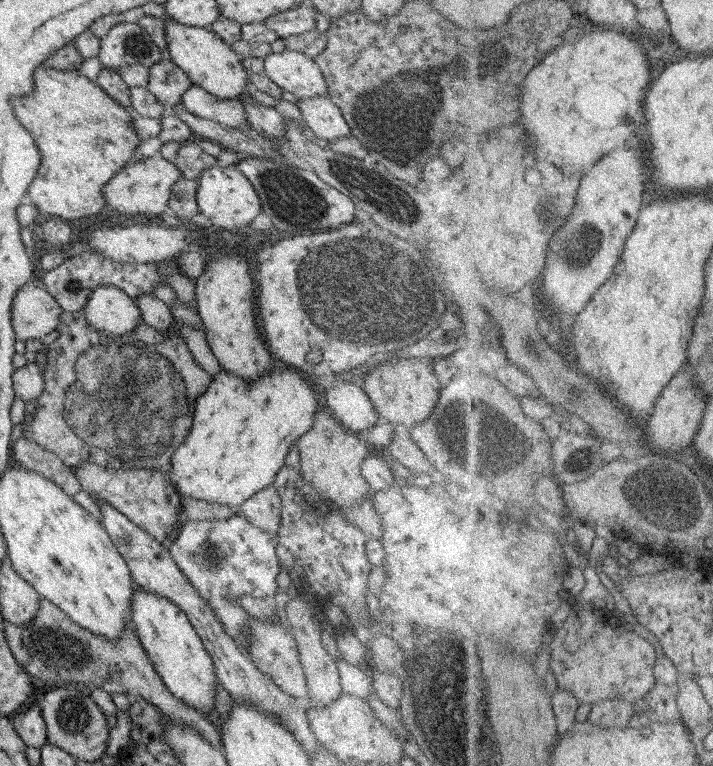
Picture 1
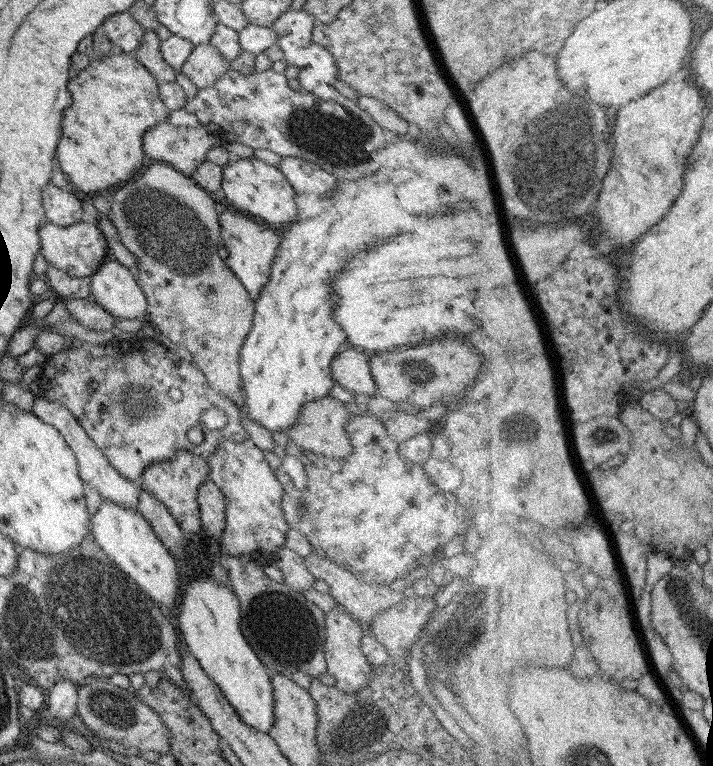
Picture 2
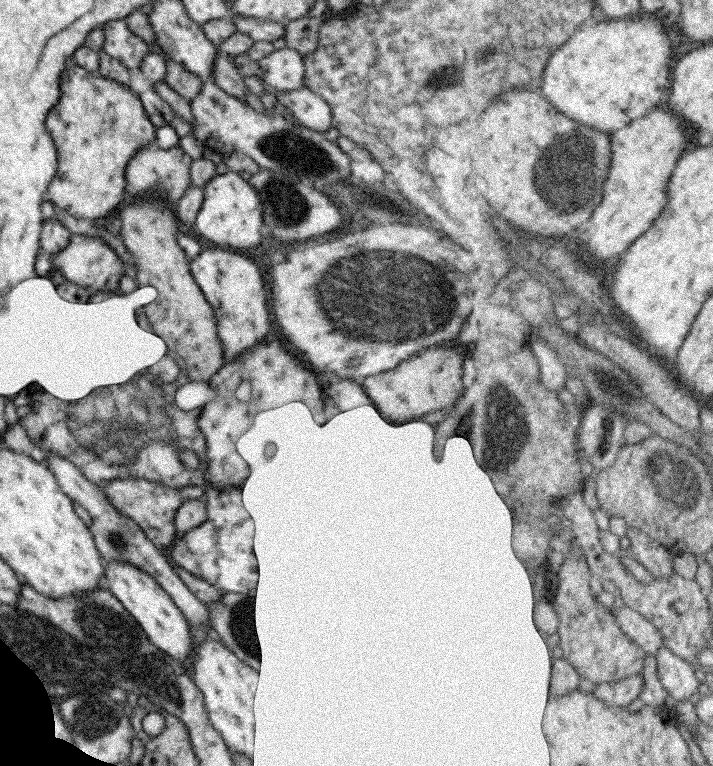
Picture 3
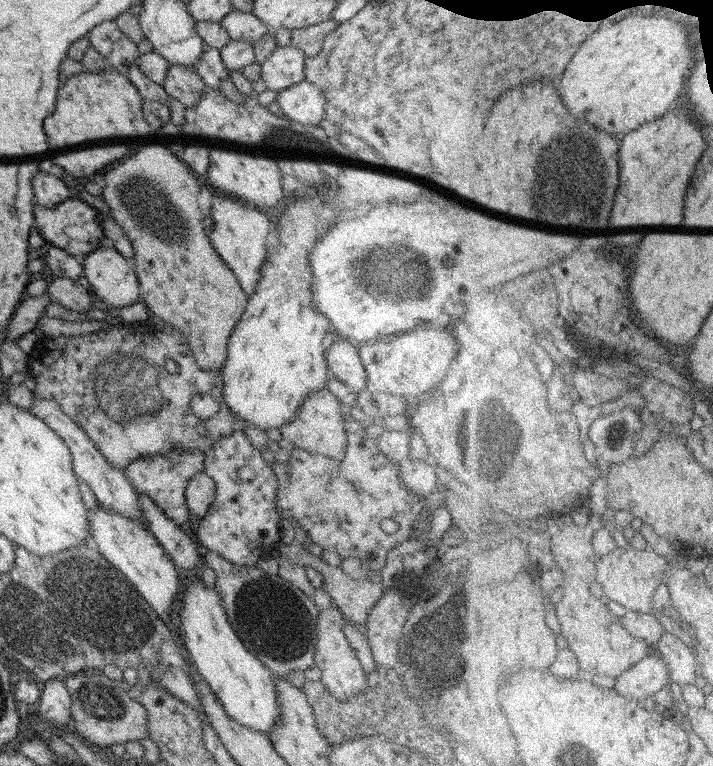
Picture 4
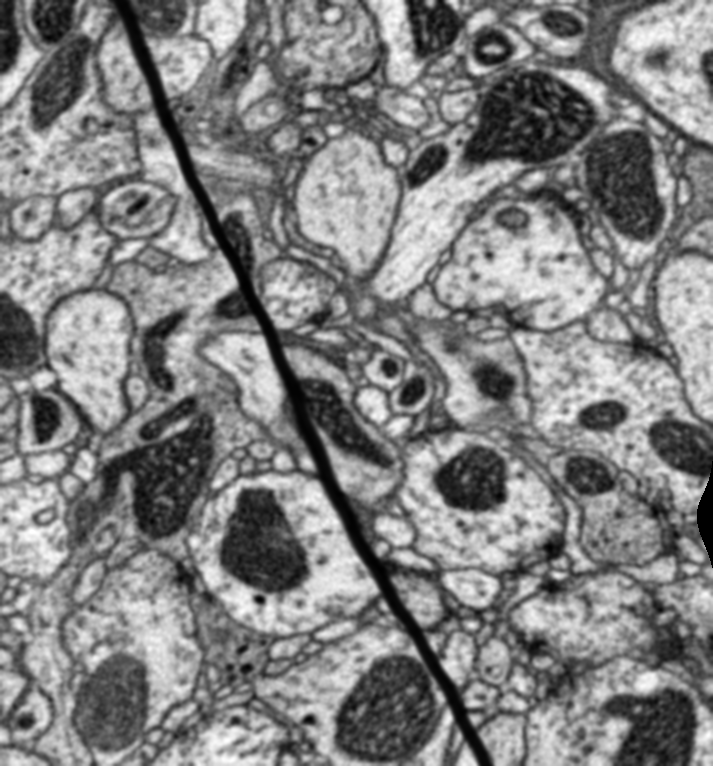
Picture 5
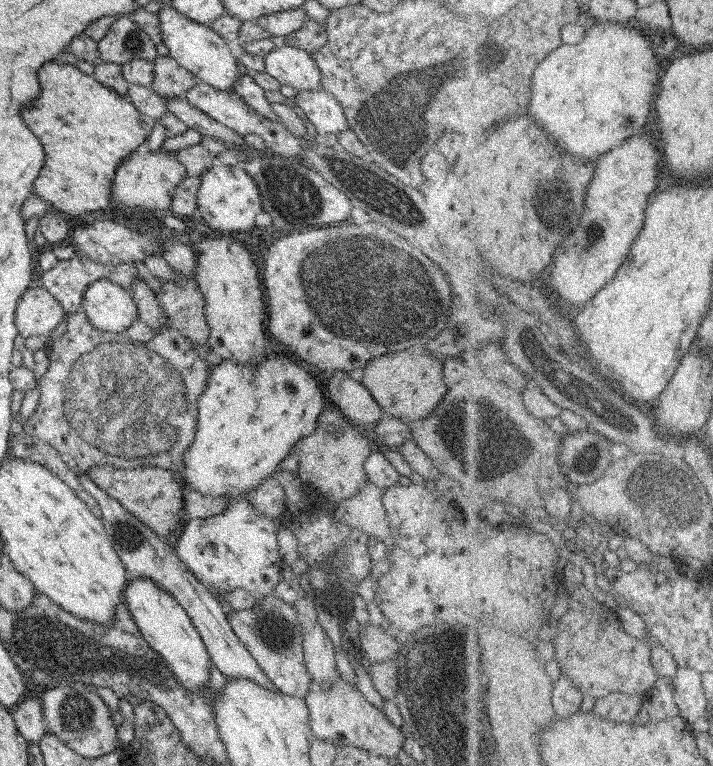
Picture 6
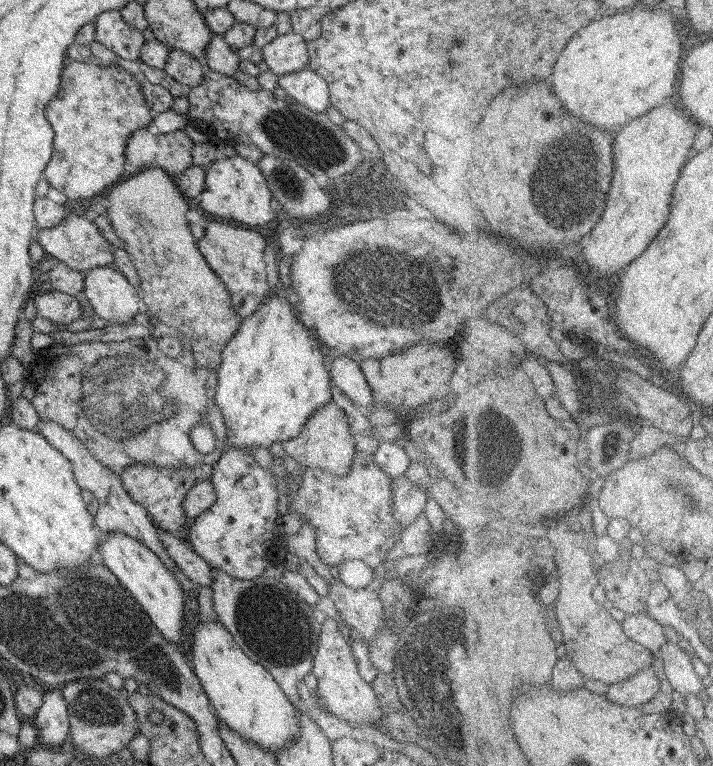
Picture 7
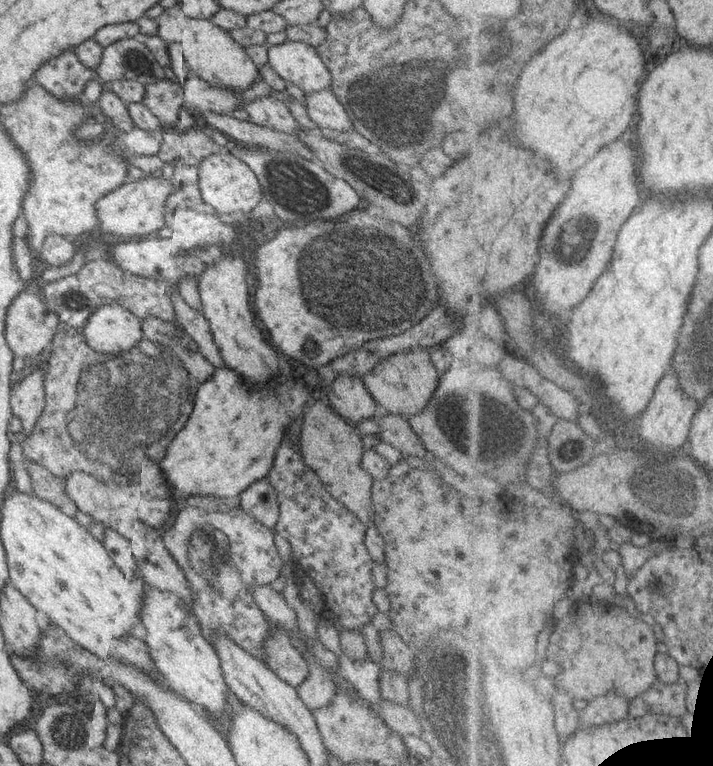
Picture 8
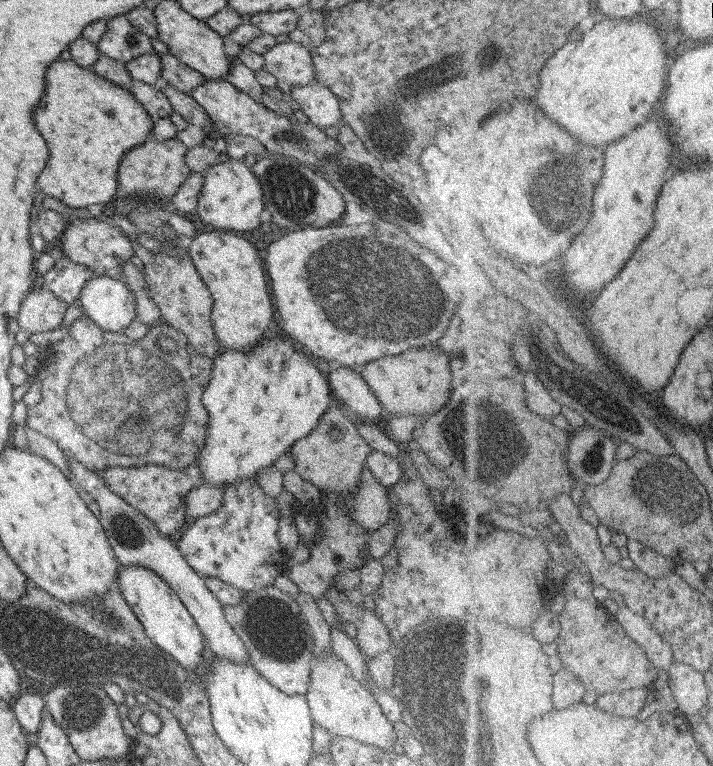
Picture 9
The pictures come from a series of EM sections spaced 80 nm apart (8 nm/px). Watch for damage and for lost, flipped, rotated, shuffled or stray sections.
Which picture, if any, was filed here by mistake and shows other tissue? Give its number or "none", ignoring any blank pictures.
5

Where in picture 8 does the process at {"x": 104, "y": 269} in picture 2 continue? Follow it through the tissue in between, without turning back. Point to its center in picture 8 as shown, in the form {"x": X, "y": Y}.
{"x": 111, "y": 329}

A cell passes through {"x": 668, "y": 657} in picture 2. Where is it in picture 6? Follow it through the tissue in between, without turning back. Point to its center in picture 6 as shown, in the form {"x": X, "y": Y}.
{"x": 690, "y": 693}

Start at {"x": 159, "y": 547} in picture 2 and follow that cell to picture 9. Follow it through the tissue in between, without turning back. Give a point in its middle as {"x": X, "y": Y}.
{"x": 167, "y": 623}

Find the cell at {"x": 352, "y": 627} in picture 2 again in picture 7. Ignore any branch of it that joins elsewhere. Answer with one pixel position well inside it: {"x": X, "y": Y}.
{"x": 341, "y": 692}

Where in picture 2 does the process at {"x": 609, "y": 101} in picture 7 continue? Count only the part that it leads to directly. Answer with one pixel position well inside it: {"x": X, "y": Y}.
{"x": 634, "y": 46}

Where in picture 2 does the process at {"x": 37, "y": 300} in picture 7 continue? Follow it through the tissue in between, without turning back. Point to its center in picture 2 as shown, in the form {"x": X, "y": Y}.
{"x": 94, "y": 317}

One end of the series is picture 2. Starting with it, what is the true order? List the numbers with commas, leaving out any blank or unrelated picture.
2, 4, 7, 3, 9, 6, 1, 8

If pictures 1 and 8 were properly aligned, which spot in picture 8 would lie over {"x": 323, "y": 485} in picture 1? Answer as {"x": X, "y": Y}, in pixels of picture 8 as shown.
{"x": 325, "y": 472}

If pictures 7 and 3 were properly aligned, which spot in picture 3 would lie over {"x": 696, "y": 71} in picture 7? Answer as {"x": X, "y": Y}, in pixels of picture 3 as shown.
{"x": 694, "y": 73}

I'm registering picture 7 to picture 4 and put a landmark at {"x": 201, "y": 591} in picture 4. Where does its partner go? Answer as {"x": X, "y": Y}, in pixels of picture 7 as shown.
{"x": 201, "y": 595}

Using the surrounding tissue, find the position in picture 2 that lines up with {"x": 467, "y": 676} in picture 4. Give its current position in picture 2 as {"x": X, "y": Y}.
{"x": 485, "y": 682}

